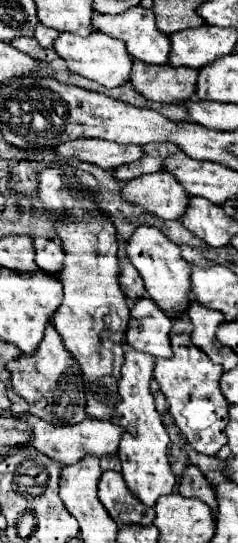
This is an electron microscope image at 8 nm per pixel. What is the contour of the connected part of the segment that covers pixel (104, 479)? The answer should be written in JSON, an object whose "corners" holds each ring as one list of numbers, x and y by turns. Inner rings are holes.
{"corners":[[104,471,98,483,98,499,116,523,140,523,150,525,154,521,154,509,146,507,128,491,118,471]]}

